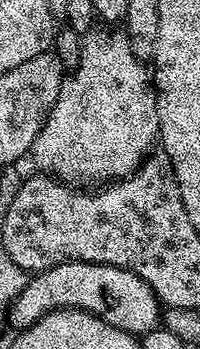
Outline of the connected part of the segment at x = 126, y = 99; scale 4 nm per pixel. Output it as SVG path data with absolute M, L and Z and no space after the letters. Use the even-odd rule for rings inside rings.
M92 29L82 39L79 66L64 77L61 92L35 141L33 155L38 169L76 188L110 184L130 176L152 153L151 145L156 145L159 136L153 78L147 69L133 56L122 29Z

